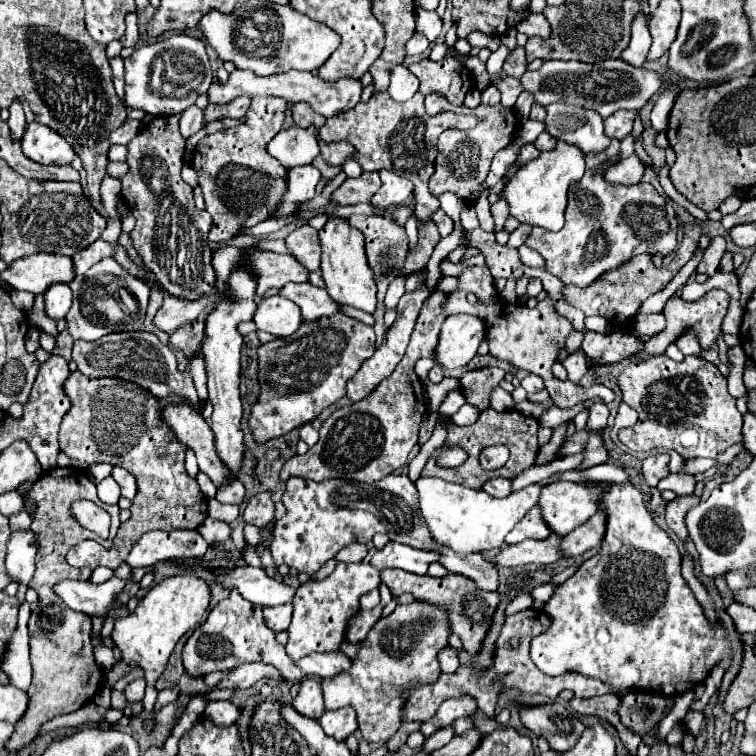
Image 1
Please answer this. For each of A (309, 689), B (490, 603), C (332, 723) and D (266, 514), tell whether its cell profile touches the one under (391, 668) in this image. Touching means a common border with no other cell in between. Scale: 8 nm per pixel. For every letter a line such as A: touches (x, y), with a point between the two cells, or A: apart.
A: touches (322, 695)
B: touches (442, 606)
C: touches (349, 707)
D: apart

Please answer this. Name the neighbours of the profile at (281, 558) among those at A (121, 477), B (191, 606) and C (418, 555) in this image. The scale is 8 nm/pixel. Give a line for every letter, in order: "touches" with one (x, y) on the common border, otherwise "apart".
A: apart
B: apart
C: touches (412, 546)

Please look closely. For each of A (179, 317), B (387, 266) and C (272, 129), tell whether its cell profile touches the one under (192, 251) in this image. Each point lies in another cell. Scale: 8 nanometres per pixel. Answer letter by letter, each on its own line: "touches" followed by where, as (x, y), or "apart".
A: touches (191, 299)
B: apart
C: touches (210, 225)

